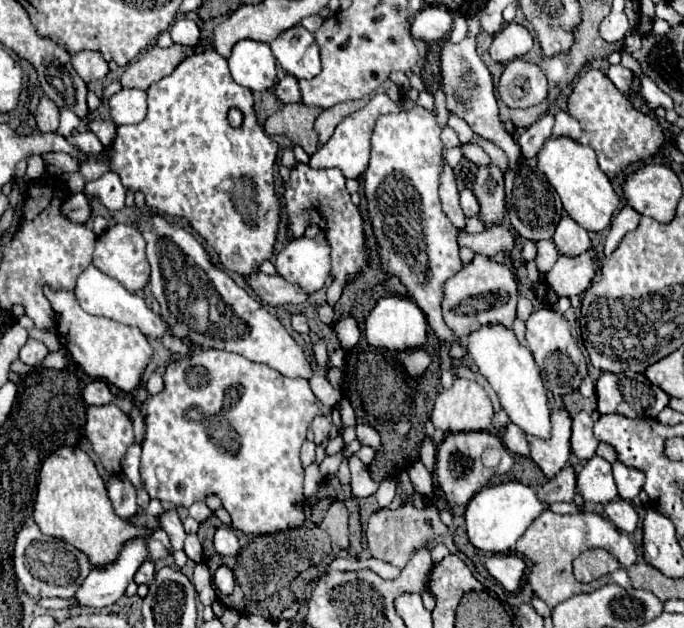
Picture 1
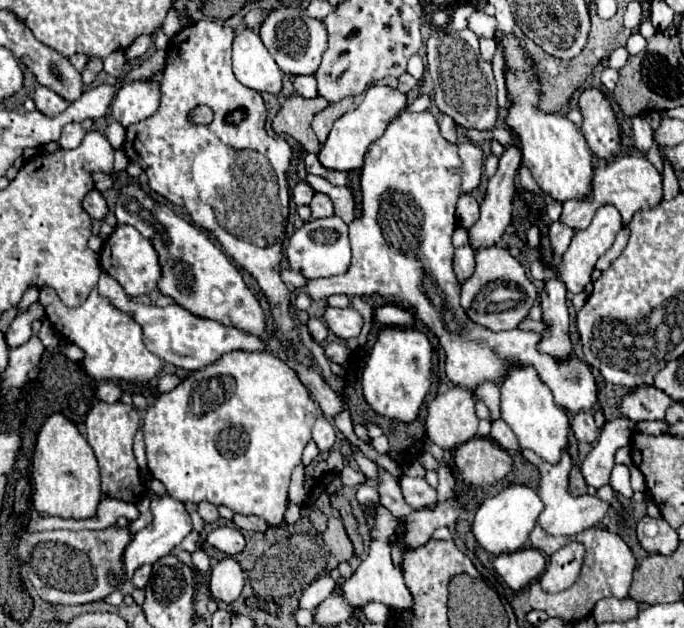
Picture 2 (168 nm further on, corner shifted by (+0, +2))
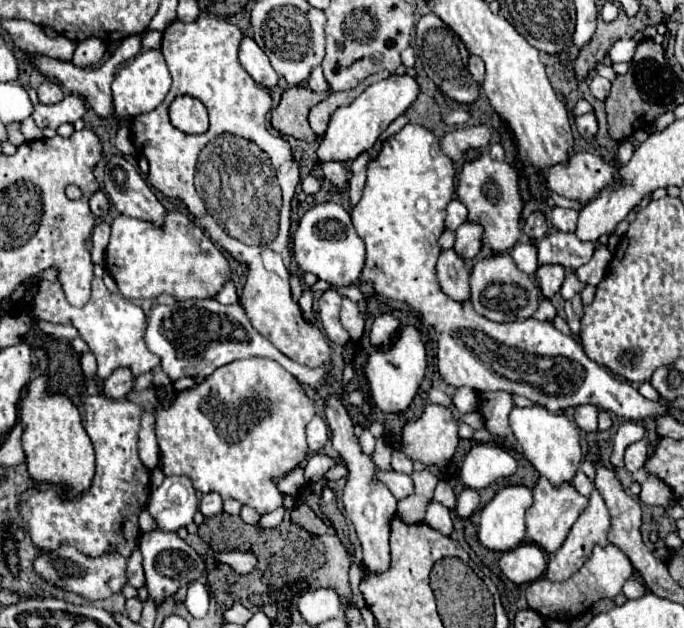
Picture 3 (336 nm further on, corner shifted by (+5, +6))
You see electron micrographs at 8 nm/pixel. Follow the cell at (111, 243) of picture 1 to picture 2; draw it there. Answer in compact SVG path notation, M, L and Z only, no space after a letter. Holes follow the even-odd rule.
M120 224L110 238L104 242L100 250L100 266L106 274L116 278L122 288L126 290L128 296L142 296L150 294L156 288L156 282L160 278L160 266L158 266L158 256L156 250L152 248L150 240L144 238L136 228Z

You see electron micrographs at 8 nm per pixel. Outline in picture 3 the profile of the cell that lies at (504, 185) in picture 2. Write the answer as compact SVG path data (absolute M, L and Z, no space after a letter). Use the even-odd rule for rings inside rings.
M461 224L455 230L453 250L459 252L459 256L465 260L475 258L477 252L481 250L481 234L483 234L483 228L479 224Z

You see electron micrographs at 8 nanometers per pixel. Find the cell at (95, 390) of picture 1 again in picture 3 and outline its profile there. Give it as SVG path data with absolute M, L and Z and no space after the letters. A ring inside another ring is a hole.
M119 368L103 382L105 384L105 394L113 400L125 398L133 390L133 382L135 382L133 372L129 368Z

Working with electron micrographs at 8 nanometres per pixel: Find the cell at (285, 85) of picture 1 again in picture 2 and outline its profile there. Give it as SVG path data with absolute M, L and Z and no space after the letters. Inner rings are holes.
M294 76L294 82L292 82L296 94L304 96L304 98L314 98L318 92L316 92L316 78L314 76Z

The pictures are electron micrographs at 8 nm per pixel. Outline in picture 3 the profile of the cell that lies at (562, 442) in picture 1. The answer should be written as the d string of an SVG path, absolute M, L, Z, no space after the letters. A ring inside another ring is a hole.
M539 478L535 490L533 490L533 504L527 510L525 522L527 522L527 540L535 542L537 546L541 546L543 550L547 550L547 554L555 552L555 548L561 548L563 540L567 538L571 526L575 524L575 520L579 518L579 514L585 510L587 506L587 498L581 496L571 484L561 484L561 486L551 486L547 482L547 478Z

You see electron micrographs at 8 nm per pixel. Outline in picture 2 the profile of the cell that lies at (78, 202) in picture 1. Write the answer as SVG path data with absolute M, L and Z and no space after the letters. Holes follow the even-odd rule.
M98 190L88 192L88 196L82 200L82 208L88 212L88 216L92 220L102 220L108 212L108 206L106 206L106 202Z

